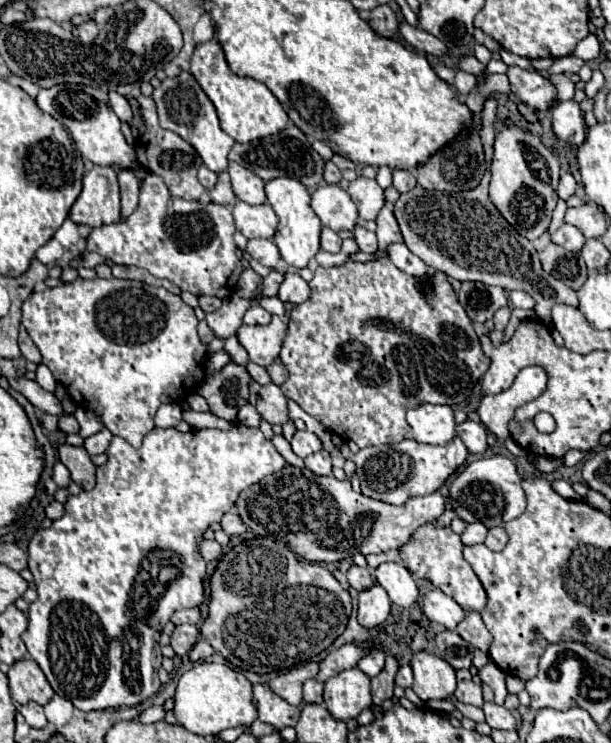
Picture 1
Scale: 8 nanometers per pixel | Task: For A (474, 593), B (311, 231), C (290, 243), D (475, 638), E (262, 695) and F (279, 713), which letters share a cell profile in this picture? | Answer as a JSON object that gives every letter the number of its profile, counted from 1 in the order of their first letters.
{"A":1,"B":2,"C":2,"D":3,"E":4,"F":4}

